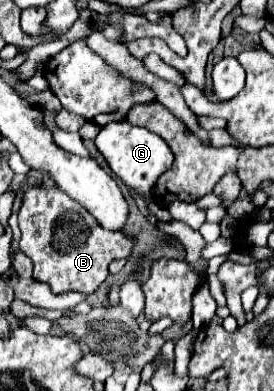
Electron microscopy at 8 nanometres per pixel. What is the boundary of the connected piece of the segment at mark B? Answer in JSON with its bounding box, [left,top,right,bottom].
[19,184,137,294]

